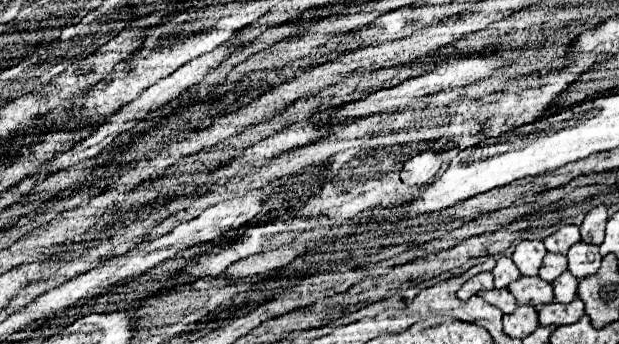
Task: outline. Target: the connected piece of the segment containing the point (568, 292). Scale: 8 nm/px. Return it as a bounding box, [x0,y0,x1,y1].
[553,270,579,302]

